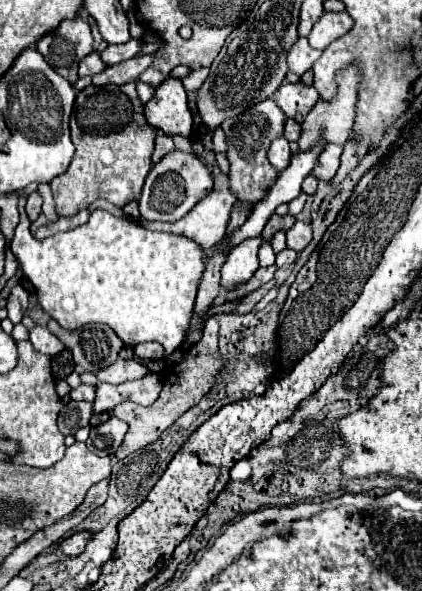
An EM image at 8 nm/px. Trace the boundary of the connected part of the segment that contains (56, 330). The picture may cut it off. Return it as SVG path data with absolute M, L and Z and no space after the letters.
M48 320L48 328L72 352L74 364L92 374L110 366L124 346L116 332L106 324L86 324L78 330L64 330L58 322Z

